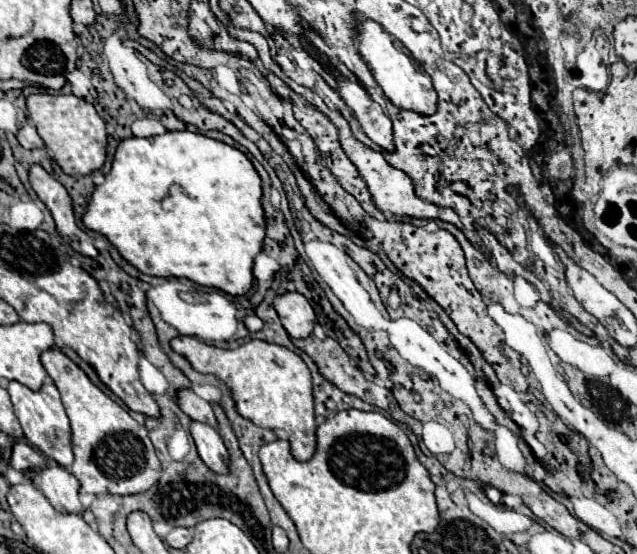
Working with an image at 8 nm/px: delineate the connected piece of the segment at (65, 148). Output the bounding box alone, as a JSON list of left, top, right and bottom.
[26,94,106,176]

